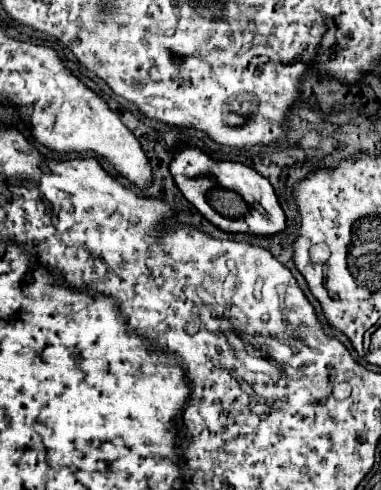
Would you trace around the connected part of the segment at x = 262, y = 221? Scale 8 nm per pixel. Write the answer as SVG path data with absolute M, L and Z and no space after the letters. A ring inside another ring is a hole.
M182 146L176 150L174 160L170 164L170 172L188 202L192 202L198 212L230 234L256 234L256 236L274 236L286 230L286 214L276 198L272 184L260 176L254 168L248 168L238 162L214 162L204 152L192 146ZM230 202L230 206L240 210L244 206L244 214L240 218L228 218L220 210L220 204Z

